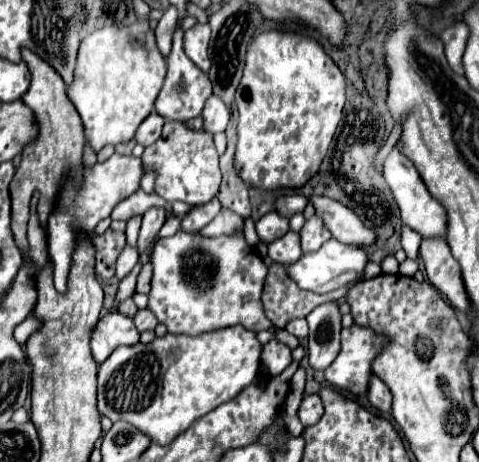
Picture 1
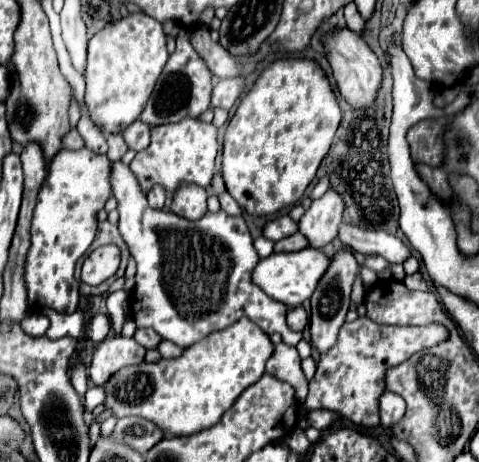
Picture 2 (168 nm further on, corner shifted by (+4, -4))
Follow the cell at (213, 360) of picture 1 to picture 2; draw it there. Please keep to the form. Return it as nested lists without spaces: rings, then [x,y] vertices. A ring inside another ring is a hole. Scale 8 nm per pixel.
[[[241,317],[231,327],[225,327],[213,335],[207,335],[193,347],[185,349],[179,359],[161,359],[159,363],[141,363],[133,365],[125,371],[119,371],[119,375],[113,375],[113,379],[105,385],[105,405],[117,415],[141,415],[145,419],[153,419],[167,435],[193,435],[199,433],[223,417],[223,413],[235,403],[235,399],[253,383],[257,383],[265,373],[265,363],[273,355],[273,343],[269,335],[249,321],[247,317]]]

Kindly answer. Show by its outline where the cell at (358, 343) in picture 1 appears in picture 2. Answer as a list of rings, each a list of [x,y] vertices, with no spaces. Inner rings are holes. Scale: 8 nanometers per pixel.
[[[359,317],[353,323],[343,323],[343,327],[339,329],[339,337],[337,343],[321,353],[319,357],[319,365],[317,365],[317,373],[315,377],[309,381],[309,395],[303,403],[303,413],[301,413],[301,429],[307,429],[309,423],[305,419],[305,409],[307,411],[315,411],[315,409],[333,409],[339,411],[341,415],[345,415],[347,419],[351,419],[357,427],[377,427],[379,425],[379,397],[385,391],[385,373],[389,367],[395,367],[403,361],[407,361],[413,353],[429,349],[437,343],[443,343],[449,339],[449,329],[441,323],[429,323],[423,327],[397,327],[397,325],[377,325],[373,323],[369,317]]]

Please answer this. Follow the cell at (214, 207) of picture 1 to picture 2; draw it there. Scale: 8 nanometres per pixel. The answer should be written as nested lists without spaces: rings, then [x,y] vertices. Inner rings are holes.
[[[181,183],[181,187],[173,193],[171,211],[185,219],[199,219],[207,211],[207,191],[193,183]]]

